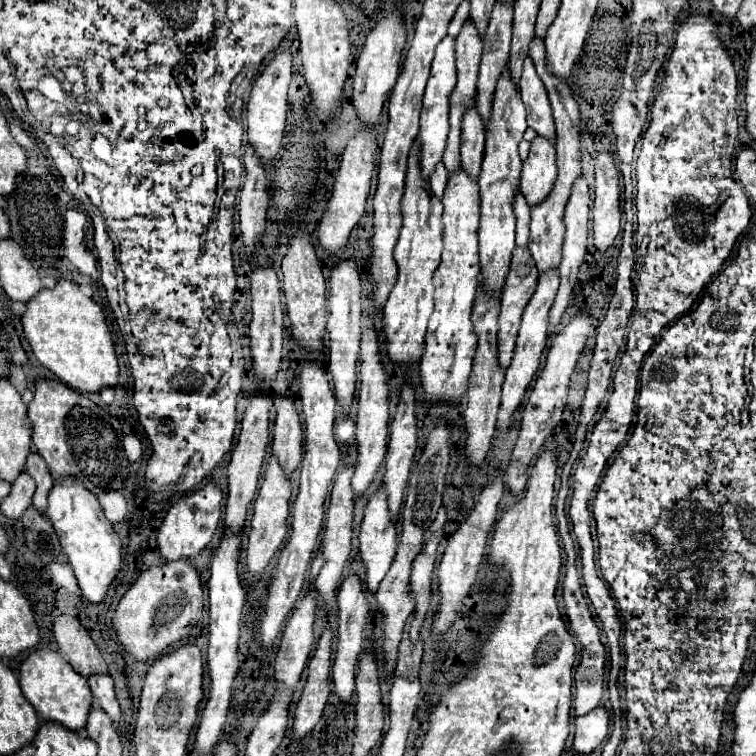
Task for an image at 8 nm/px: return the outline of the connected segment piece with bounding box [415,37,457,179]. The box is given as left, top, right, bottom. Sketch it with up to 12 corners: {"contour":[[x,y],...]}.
{"contour":[[455,41],[435,49],[419,121],[419,171],[429,179],[445,151]]}

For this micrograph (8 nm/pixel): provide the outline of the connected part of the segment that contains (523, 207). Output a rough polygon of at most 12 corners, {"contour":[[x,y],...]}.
{"contour":[[517,193],[513,213],[517,217],[517,247],[529,241],[529,211],[525,197]]}

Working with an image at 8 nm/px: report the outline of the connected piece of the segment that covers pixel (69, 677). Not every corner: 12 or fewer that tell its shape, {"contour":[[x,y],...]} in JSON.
{"contour":[[53,649],[19,667],[43,721],[81,731],[93,701],[87,679]]}

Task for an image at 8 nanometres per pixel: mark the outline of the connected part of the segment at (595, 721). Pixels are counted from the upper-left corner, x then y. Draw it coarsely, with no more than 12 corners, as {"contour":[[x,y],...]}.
{"contour":[[609,711],[577,717],[573,749],[593,753],[605,741]]}

